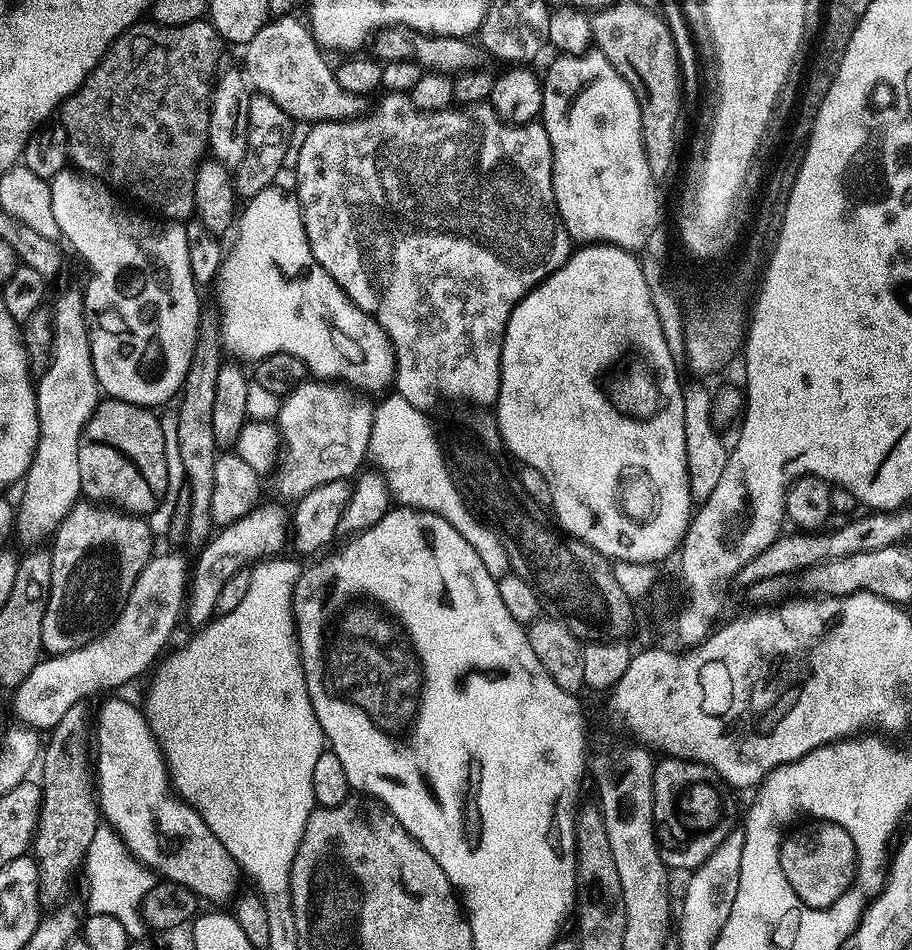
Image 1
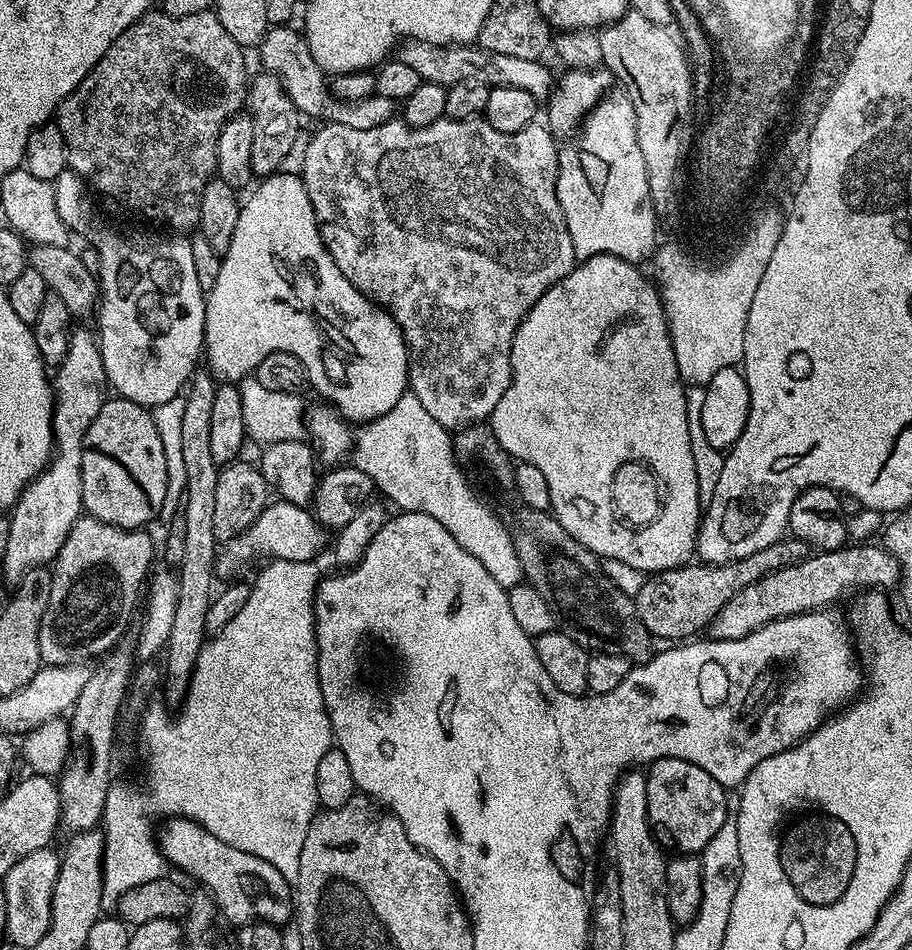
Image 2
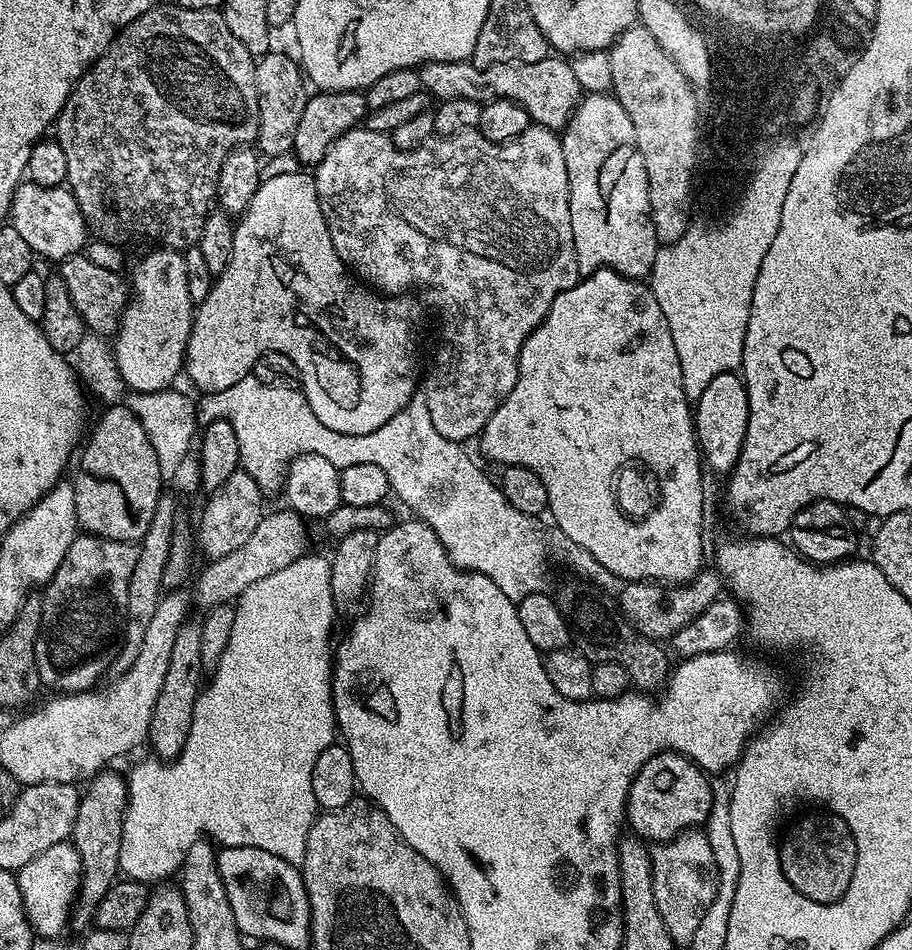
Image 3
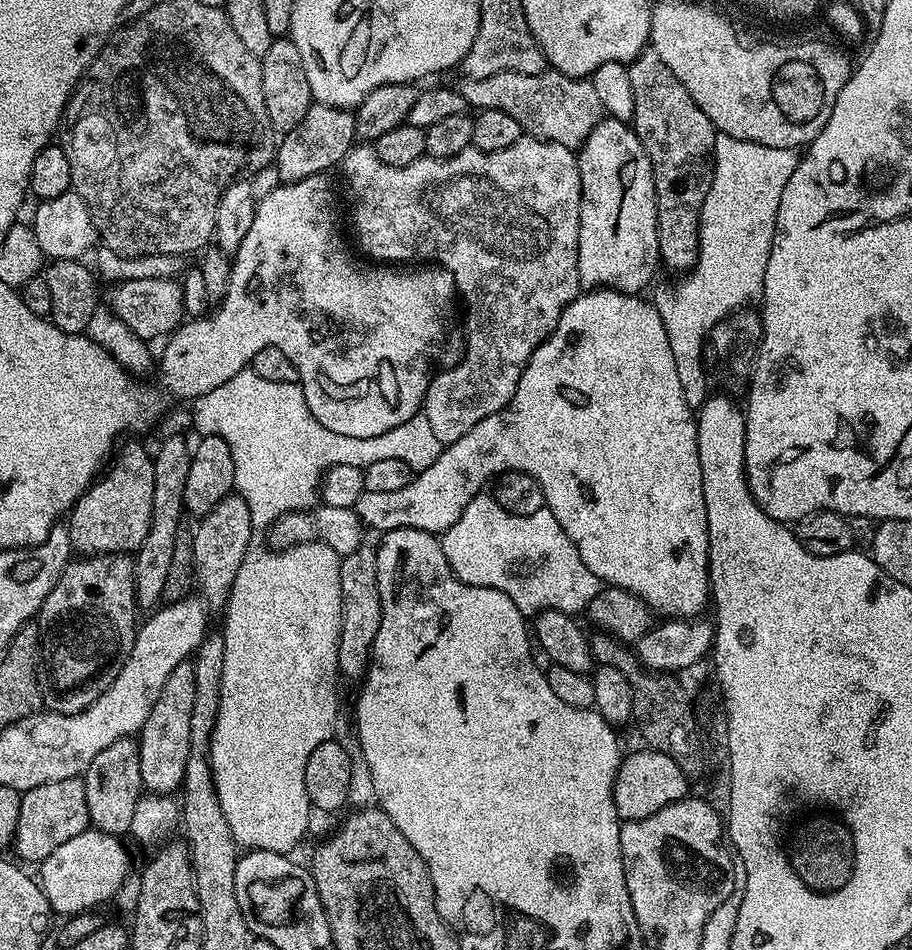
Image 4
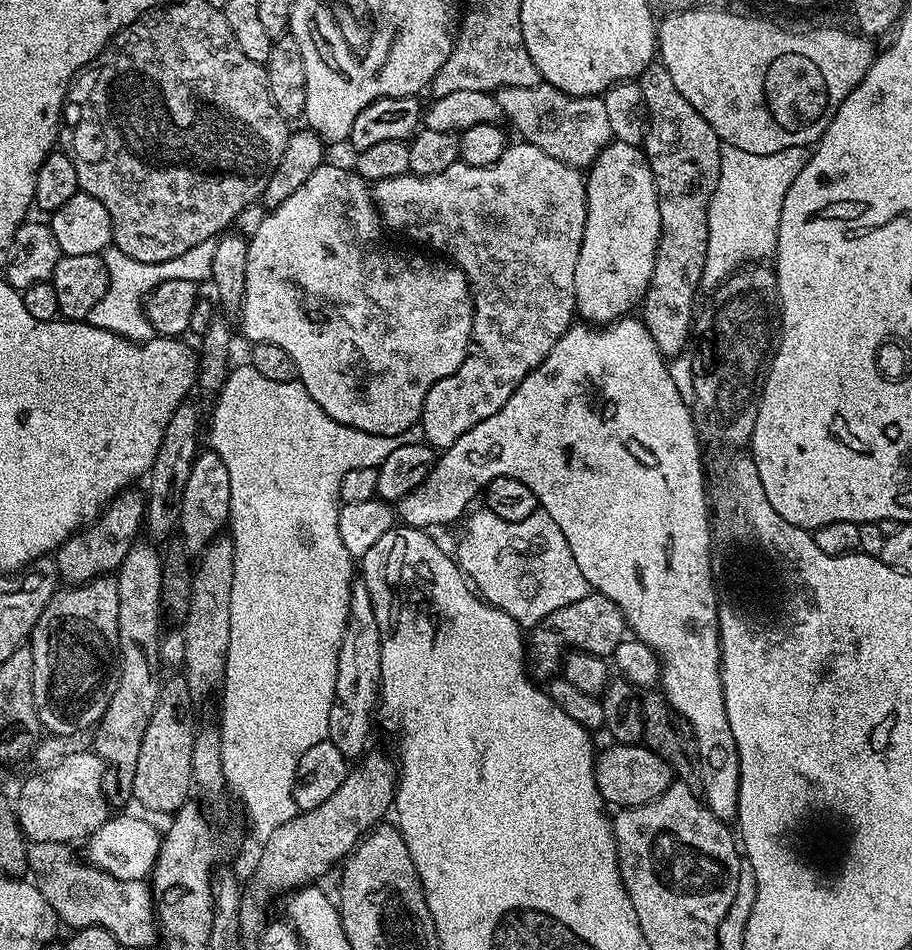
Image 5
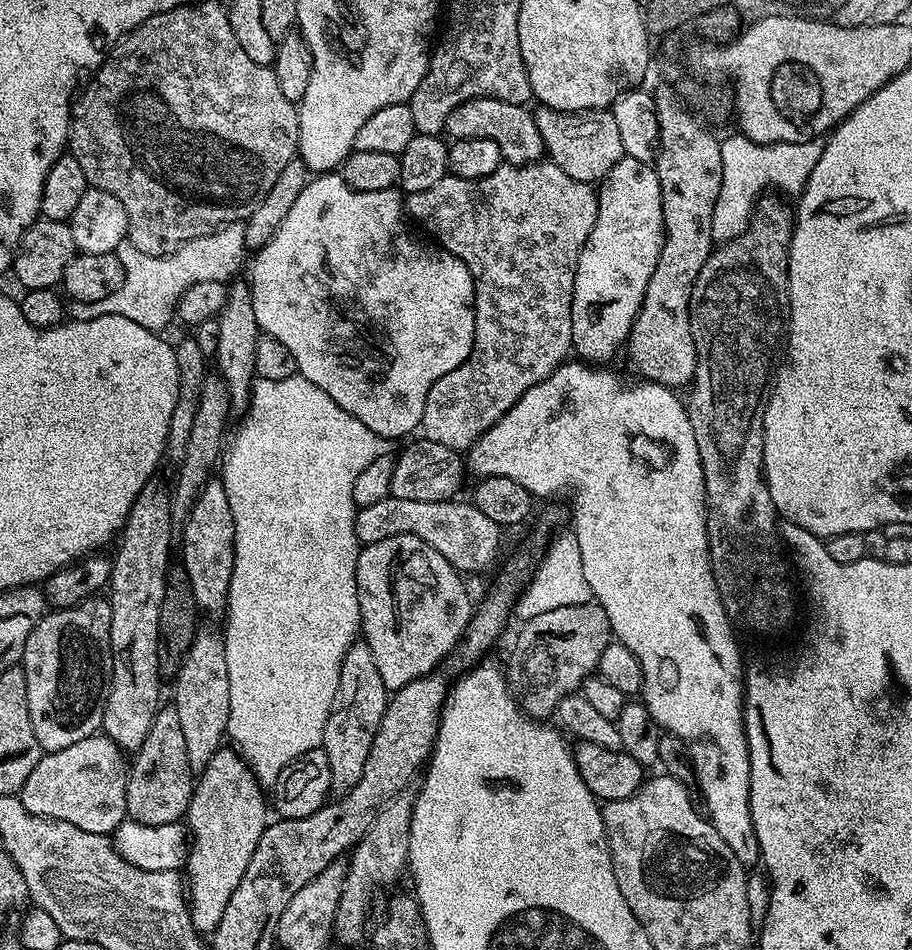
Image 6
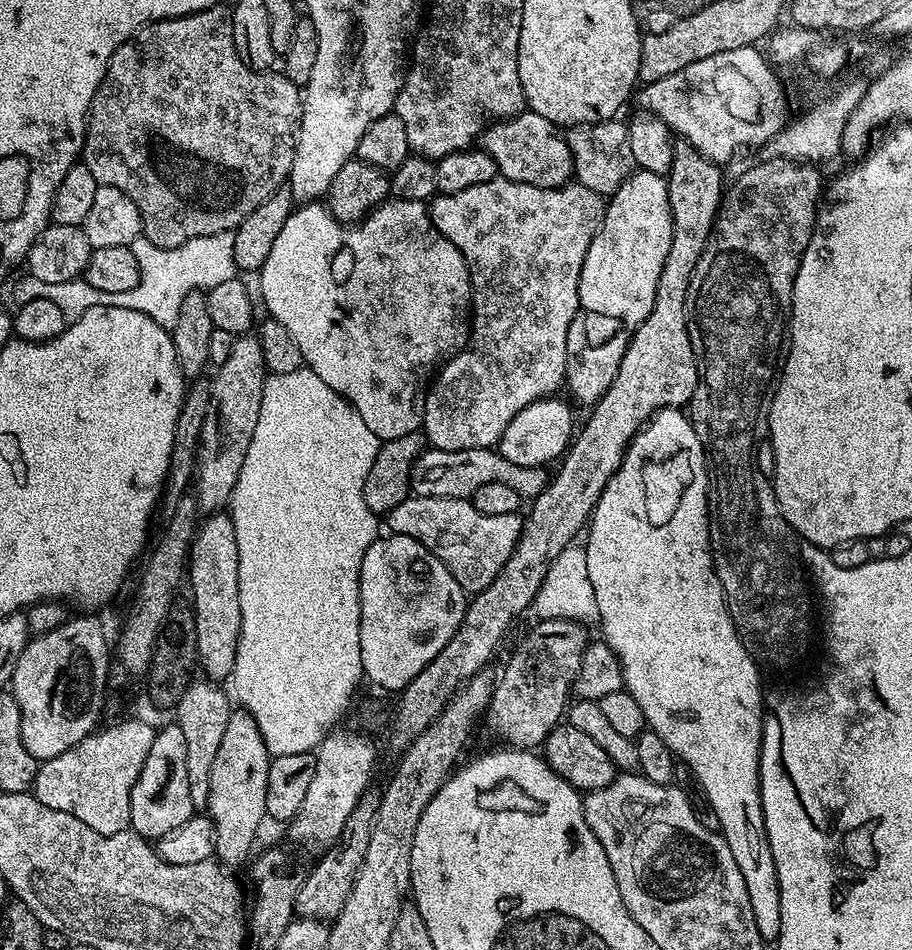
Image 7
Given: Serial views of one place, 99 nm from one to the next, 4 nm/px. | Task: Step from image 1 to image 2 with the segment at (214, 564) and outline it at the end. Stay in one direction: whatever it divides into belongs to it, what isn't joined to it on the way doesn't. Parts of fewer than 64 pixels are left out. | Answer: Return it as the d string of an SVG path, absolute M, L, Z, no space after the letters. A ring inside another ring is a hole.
M277 499L264 507L262 514L258 514L256 521L243 534L223 545L222 551L216 557L215 571L232 572L243 560L248 560L259 552L268 556L264 558L272 560L315 561L316 555L323 550L324 543L328 544L330 540L330 536L328 538L324 532L327 532L325 525L321 524L307 507Z

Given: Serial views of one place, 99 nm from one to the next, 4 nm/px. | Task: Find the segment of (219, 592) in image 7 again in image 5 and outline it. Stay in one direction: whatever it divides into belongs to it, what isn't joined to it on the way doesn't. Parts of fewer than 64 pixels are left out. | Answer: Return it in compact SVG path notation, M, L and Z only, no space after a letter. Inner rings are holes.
M201 451L192 464L190 478L186 478L186 490L182 490L182 510L178 525L179 539L189 553L199 554L229 527L229 514L230 473L226 471L222 458L218 458L216 452Z

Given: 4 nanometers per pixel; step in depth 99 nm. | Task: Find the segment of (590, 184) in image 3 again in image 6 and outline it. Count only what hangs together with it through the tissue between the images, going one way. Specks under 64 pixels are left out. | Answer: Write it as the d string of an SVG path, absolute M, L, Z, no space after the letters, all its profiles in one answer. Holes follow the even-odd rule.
M624 155L619 162L616 163L610 171L608 171L604 179L599 181L598 191L596 193L596 201L598 202L598 218L594 218L594 230L590 230L590 238L586 238L586 246L582 246L582 254L578 254L578 266L576 267L576 277L574 278L574 294L572 295L572 347L574 349L575 355L581 361L587 362L593 366L603 365L608 362L608 359L615 354L616 351L621 351L622 345L627 341L628 333L632 331L632 323L636 320L636 316L640 312L640 307L642 306L642 298L646 294L646 282L650 282L650 274L654 274L654 266L658 266L658 254L662 250L662 242L664 241L664 223L662 222L662 198L660 197L660 187L658 186L658 176L652 164L647 164L646 162L638 162L638 158L630 158Z

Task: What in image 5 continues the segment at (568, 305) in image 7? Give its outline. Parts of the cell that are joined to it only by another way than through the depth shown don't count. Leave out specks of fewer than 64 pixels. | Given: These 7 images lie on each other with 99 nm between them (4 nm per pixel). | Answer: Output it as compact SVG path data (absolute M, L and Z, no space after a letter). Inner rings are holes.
M523 142L513 143L494 162L494 166L470 166L457 162L454 166L446 166L442 174L430 174L429 176L406 175L398 178L386 178L375 181L374 199L376 207L380 209L380 219L383 220L385 229L401 232L404 236L409 236L412 240L417 240L420 244L429 244L433 248L431 251L436 254L443 254L457 268L461 268L464 277L468 279L470 289L470 315L472 317L472 335L468 342L468 352L464 355L462 366L454 374L439 380L426 394L426 402L420 411L418 421L419 427L424 429L424 440L433 449L443 450L449 448L466 430L478 426L478 422L486 422L490 414L498 414L502 406L506 406L506 401L510 399L510 394L518 390L522 378L530 374L554 350L554 342L566 334L566 330L571 328L574 317L577 315L576 299L574 298L574 266L578 266L578 250L582 250L582 238L586 230L586 190L584 189L585 177L581 169L572 168L566 162L558 162L558 158L550 158L546 150L538 150L538 146L525 144Z

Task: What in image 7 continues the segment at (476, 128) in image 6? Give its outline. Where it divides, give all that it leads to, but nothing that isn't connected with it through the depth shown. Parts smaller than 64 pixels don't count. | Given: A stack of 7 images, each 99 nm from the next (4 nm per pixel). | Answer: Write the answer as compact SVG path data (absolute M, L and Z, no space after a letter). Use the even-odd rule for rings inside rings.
M522 110L508 120L489 124L482 133L482 147L494 158L496 171L503 179L539 188L562 188L573 179L574 169L568 141L556 132L542 114Z

